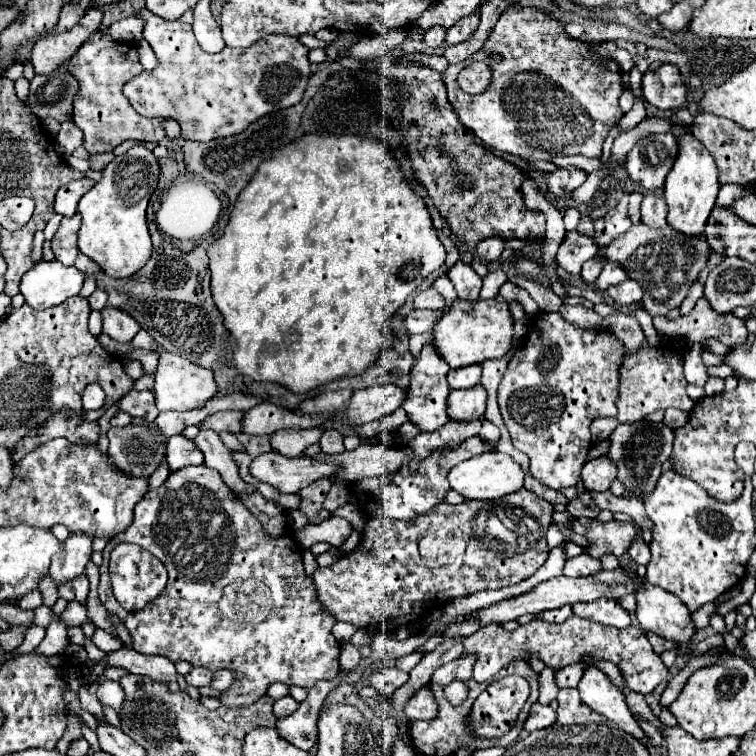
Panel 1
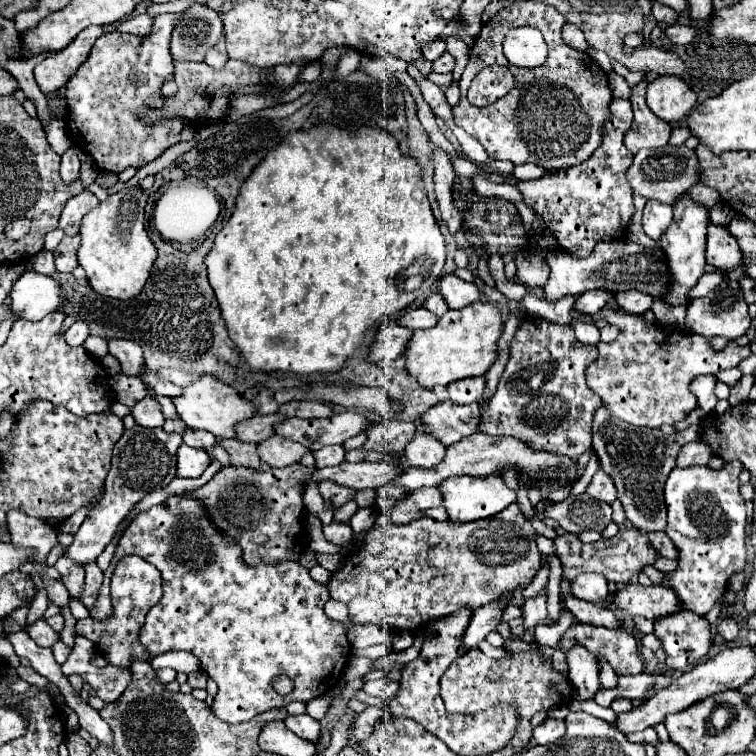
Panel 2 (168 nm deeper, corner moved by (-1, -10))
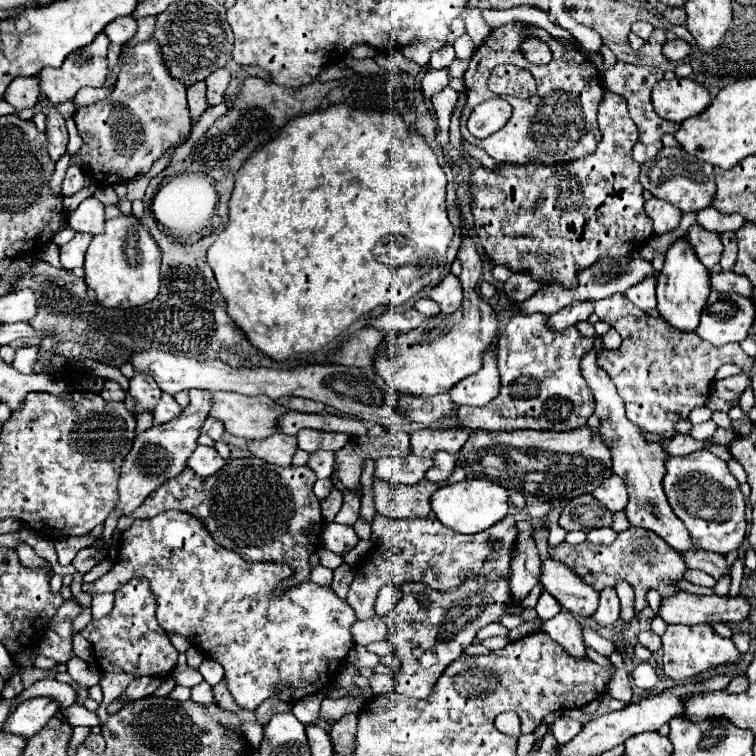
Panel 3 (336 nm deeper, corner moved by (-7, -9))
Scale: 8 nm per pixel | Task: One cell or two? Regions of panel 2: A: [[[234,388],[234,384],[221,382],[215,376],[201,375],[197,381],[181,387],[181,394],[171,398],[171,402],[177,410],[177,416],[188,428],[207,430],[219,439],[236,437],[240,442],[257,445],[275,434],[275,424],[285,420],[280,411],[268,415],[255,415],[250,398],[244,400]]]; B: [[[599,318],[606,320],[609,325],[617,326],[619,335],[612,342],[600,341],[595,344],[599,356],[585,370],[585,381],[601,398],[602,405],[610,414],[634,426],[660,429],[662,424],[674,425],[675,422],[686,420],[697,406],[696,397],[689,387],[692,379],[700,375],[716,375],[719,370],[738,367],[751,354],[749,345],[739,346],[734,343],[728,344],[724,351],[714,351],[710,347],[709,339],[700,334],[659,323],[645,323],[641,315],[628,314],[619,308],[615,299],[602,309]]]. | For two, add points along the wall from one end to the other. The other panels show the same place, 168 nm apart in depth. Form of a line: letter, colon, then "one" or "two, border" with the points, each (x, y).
A: two, border (254, 415), (242, 419), (234, 427), (235, 436)
B: one

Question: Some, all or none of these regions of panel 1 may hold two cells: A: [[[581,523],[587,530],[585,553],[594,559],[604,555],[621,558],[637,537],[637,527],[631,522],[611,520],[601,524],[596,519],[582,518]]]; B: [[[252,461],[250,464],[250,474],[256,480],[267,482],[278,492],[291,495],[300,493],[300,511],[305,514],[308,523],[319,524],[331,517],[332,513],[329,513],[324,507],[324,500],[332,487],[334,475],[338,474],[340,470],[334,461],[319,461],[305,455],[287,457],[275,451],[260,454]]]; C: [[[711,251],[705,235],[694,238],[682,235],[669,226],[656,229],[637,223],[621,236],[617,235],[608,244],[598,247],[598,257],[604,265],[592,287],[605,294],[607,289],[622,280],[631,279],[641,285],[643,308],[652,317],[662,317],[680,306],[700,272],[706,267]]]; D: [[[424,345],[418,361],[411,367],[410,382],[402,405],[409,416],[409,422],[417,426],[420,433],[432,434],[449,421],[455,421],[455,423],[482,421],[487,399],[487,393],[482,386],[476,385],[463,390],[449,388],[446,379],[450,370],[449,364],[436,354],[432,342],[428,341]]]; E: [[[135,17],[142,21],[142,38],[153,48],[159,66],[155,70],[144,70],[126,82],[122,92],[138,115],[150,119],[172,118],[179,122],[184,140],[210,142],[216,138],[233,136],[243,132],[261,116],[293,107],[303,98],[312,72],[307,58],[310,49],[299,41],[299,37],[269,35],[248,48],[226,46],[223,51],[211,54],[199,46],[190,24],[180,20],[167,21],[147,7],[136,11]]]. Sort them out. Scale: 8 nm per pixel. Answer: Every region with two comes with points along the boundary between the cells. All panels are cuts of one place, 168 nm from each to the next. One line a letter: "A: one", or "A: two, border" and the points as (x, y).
A: one
B: two, border (332, 478), (330, 476), (321, 477), (305, 485), (300, 492)
C: two, border (604, 263), (616, 263), (628, 278)
D: two, border (452, 389), (445, 400), (445, 410), (449, 420)
E: one

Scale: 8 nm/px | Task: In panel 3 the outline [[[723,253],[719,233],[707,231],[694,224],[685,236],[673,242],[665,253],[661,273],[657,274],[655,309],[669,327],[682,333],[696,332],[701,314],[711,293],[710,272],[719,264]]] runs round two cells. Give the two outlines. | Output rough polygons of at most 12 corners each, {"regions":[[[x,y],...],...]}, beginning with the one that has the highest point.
{"regions":[[[694,224],[685,240],[714,271],[723,253],[720,234]],[[685,236],[657,274],[655,309],[669,327],[696,332],[710,272]]]}

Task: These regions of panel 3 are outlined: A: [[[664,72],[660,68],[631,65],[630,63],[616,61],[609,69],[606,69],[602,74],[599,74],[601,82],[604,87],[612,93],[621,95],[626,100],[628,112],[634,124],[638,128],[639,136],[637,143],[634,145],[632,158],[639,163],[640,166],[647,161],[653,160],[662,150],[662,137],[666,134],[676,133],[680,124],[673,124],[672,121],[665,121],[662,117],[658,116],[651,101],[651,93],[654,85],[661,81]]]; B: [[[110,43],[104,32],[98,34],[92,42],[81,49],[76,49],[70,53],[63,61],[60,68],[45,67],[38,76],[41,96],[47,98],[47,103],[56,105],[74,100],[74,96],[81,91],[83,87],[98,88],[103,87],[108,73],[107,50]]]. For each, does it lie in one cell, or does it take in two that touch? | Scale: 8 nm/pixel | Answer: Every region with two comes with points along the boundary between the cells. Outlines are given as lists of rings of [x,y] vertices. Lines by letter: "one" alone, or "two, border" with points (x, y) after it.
A: one
B: one

